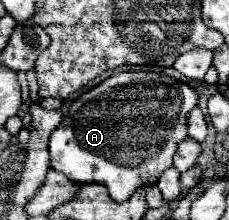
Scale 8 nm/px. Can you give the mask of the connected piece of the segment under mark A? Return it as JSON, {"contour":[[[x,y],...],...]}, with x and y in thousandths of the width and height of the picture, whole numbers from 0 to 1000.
{"contour":[[[681,323],[507,332],[314,459],[297,523],[218,623],[218,759],[332,832],[445,832],[498,914],[541,923],[594,859],[672,841],[707,777],[751,759],[769,659],[821,614],[812,550],[856,468],[856,405],[742,341]]]}

